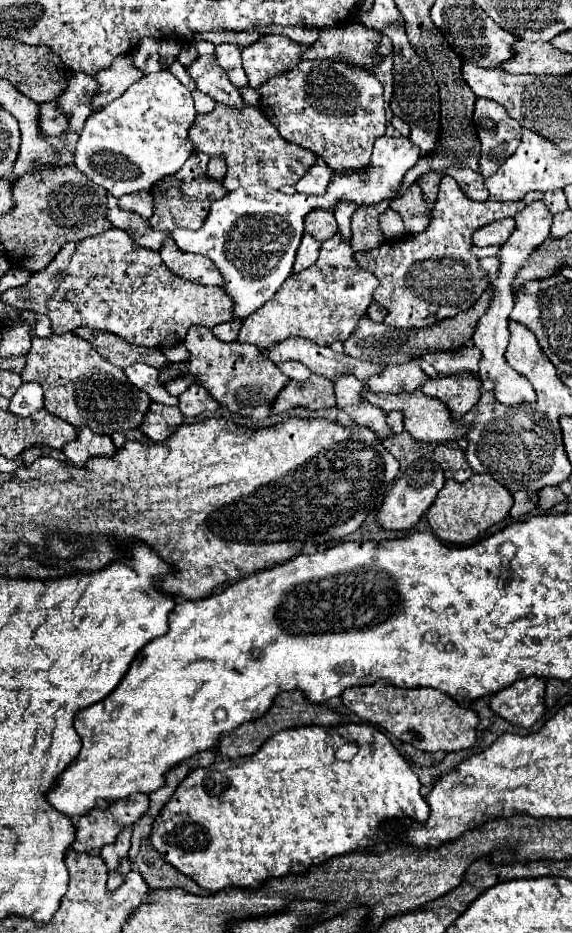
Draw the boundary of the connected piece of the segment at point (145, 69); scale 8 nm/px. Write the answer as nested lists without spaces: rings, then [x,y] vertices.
[[[146,37],[142,39],[136,47],[136,51],[132,53],[132,63],[136,69],[140,69],[142,73],[156,73],[160,71],[160,55],[158,55],[158,49],[160,49],[160,41],[158,39],[152,39],[152,37]]]

